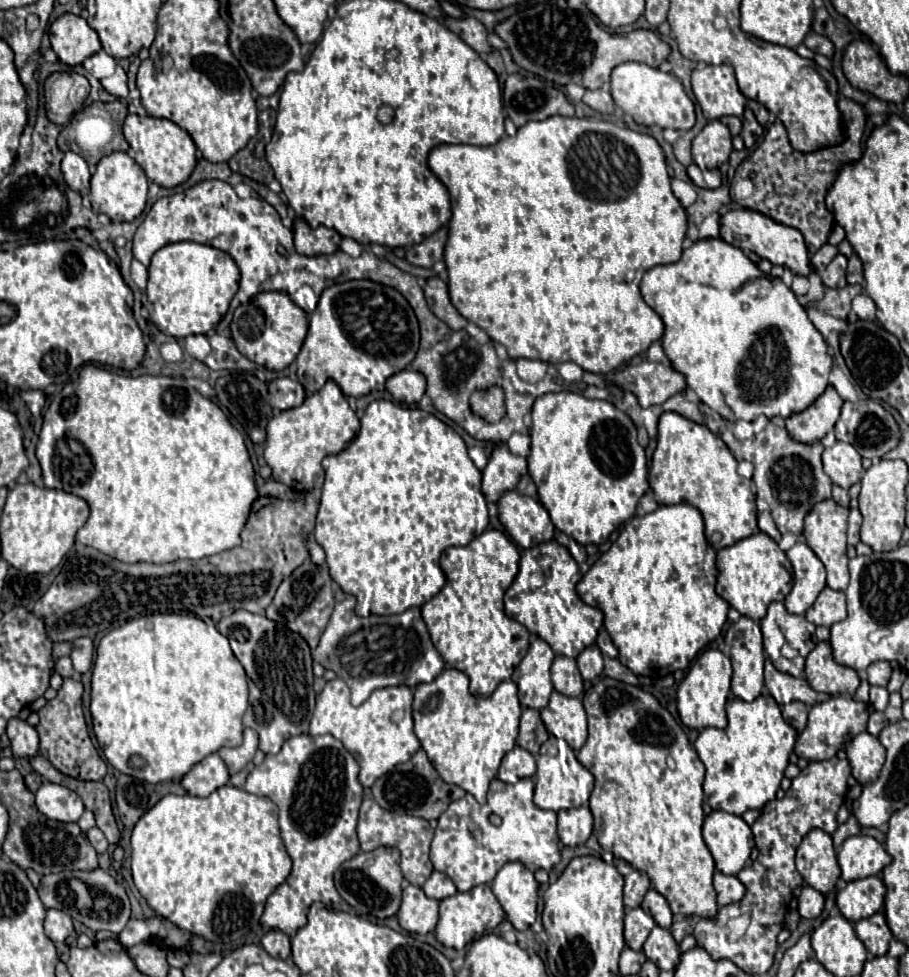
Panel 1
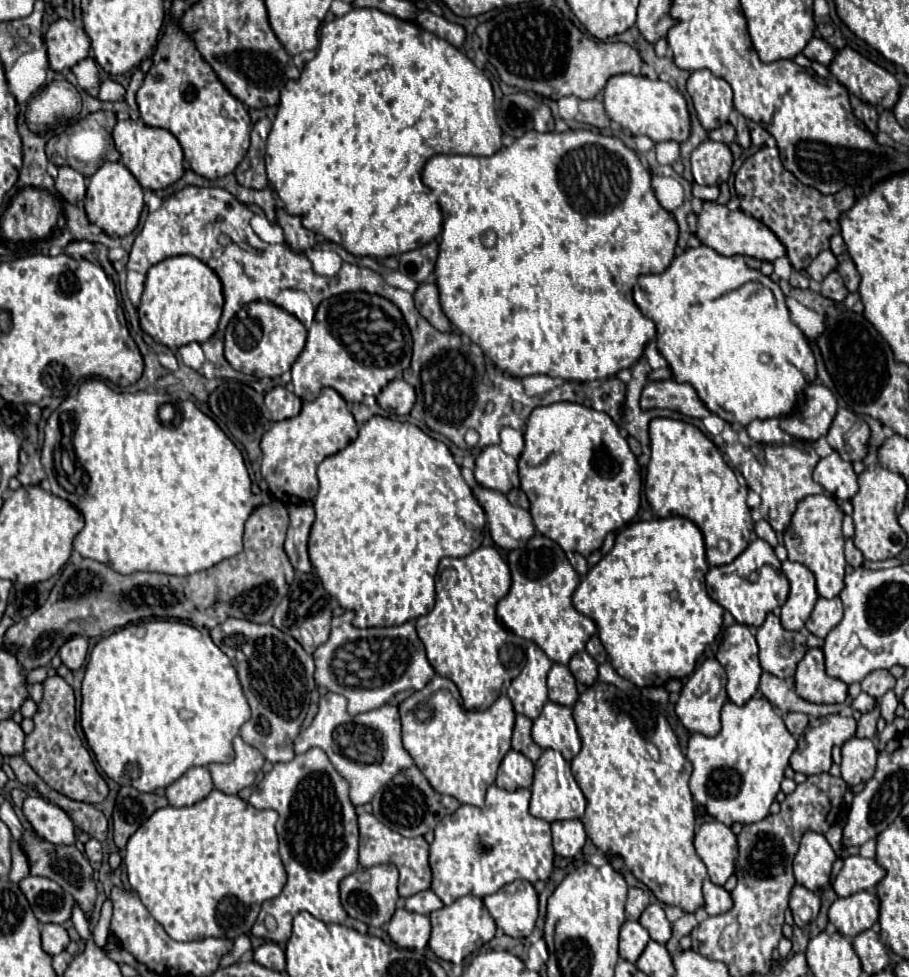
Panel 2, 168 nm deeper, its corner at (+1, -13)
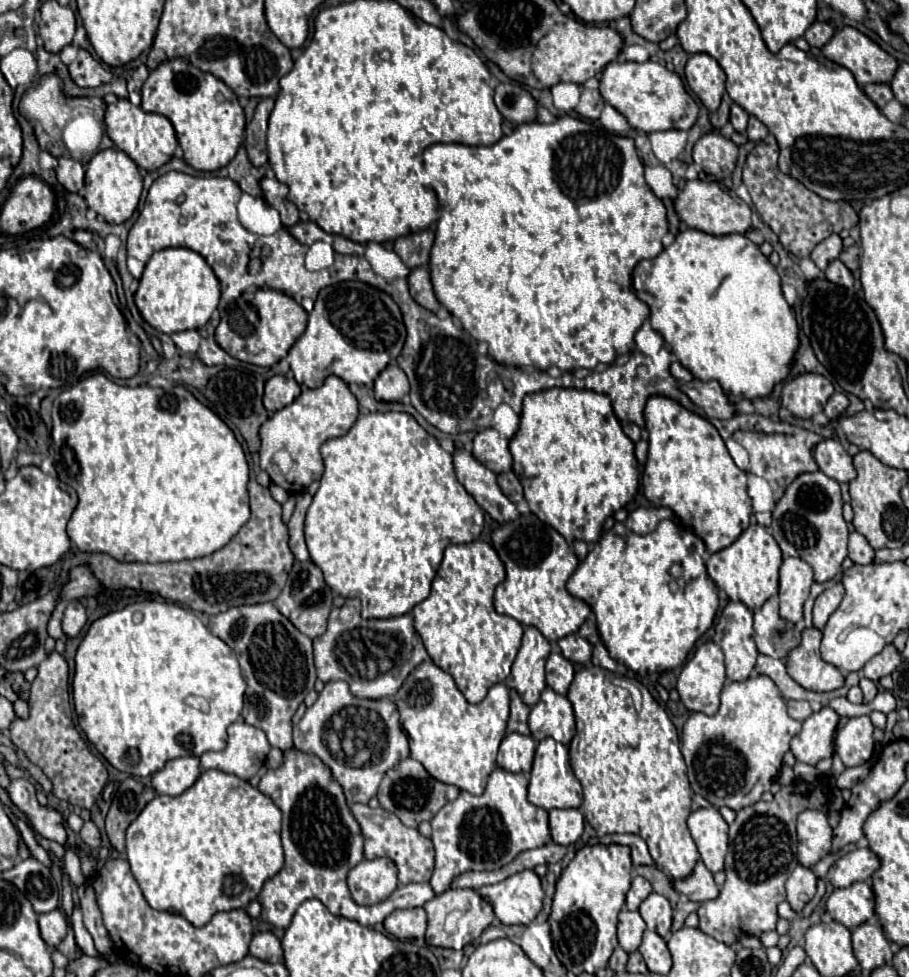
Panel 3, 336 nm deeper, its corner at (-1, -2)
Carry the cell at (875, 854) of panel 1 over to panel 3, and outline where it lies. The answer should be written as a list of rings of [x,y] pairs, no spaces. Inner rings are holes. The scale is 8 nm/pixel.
[[[856,849],[834,861],[826,881],[830,881],[834,887],[850,887],[856,881],[870,879],[878,867],[880,861],[870,849]]]

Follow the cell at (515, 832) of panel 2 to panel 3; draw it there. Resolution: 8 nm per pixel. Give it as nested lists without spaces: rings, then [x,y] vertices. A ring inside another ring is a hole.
[[[496,767],[490,773],[488,787],[482,795],[472,795],[468,791],[462,791],[460,797],[448,805],[444,805],[436,817],[432,819],[432,843],[434,843],[434,873],[430,879],[430,887],[434,893],[442,893],[448,889],[450,881],[466,871],[494,871],[502,865],[510,863],[518,853],[542,847],[552,841],[550,829],[548,829],[548,813],[526,799],[526,787],[528,777],[522,773],[510,773],[506,769]]]

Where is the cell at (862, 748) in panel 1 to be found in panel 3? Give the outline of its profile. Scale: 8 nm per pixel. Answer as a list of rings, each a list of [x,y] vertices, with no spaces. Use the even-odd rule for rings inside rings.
[[[870,717],[848,719],[848,723],[838,731],[836,749],[838,749],[838,757],[846,767],[856,767],[870,759],[874,751],[872,731],[874,727]]]

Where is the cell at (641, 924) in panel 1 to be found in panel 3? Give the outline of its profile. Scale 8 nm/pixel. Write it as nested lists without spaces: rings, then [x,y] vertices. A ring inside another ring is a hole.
[[[626,907],[618,915],[618,943],[626,953],[632,953],[640,947],[646,923],[638,911],[628,911]]]

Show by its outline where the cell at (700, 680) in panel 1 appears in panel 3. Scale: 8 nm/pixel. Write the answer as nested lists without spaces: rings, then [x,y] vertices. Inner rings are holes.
[[[714,641],[702,643],[678,675],[678,693],[686,709],[714,715],[726,681],[724,655]]]

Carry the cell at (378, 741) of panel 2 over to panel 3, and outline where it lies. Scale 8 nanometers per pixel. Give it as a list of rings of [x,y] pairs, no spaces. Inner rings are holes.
[[[334,681],[324,687],[318,695],[316,703],[306,709],[302,721],[294,727],[294,747],[308,755],[316,755],[330,767],[332,777],[342,785],[344,795],[350,803],[368,803],[376,793],[384,773],[394,767],[398,761],[410,755],[408,751],[408,737],[402,733],[398,723],[398,709],[392,699],[358,699],[350,693],[346,681]]]

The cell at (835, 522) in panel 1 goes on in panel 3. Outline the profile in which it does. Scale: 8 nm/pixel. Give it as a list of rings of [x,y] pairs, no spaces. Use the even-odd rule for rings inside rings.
[[[822,471],[798,475],[790,487],[786,487],[782,499],[778,499],[772,511],[770,531],[784,555],[798,555],[810,563],[816,583],[830,581],[842,569],[842,561],[848,555],[848,528],[842,517],[840,485]]]

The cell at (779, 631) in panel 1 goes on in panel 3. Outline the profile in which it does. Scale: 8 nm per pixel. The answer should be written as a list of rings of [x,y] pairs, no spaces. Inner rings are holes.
[[[770,597],[760,611],[754,611],[754,641],[760,653],[784,659],[800,645],[800,631],[778,615],[778,599]]]

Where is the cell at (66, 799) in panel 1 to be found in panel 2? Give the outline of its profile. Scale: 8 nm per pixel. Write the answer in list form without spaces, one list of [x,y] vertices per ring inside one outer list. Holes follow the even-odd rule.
[[[30,796],[24,800],[22,810],[32,828],[44,840],[52,844],[74,844],[76,840],[74,822],[72,818],[68,818],[64,810],[60,810],[60,806],[48,802],[46,798]]]

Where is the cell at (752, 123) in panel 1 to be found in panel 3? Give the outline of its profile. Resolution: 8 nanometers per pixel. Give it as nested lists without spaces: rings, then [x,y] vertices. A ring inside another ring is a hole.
[[[732,105],[730,107],[730,123],[738,133],[744,133],[746,125],[748,125],[748,113],[740,105]]]

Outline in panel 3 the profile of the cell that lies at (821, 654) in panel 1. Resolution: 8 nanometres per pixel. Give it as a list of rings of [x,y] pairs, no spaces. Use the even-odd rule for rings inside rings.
[[[816,627],[802,631],[802,643],[790,651],[786,669],[810,691],[834,691],[844,685],[842,673],[820,657],[822,633]]]

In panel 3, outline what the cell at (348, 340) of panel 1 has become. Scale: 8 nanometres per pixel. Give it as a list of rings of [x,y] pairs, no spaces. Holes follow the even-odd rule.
[[[344,281],[324,287],[318,293],[308,317],[308,327],[288,351],[286,361],[294,379],[310,389],[320,387],[328,375],[336,375],[346,383],[366,385],[398,357],[404,339],[406,327],[402,313],[388,293],[360,281]]]

